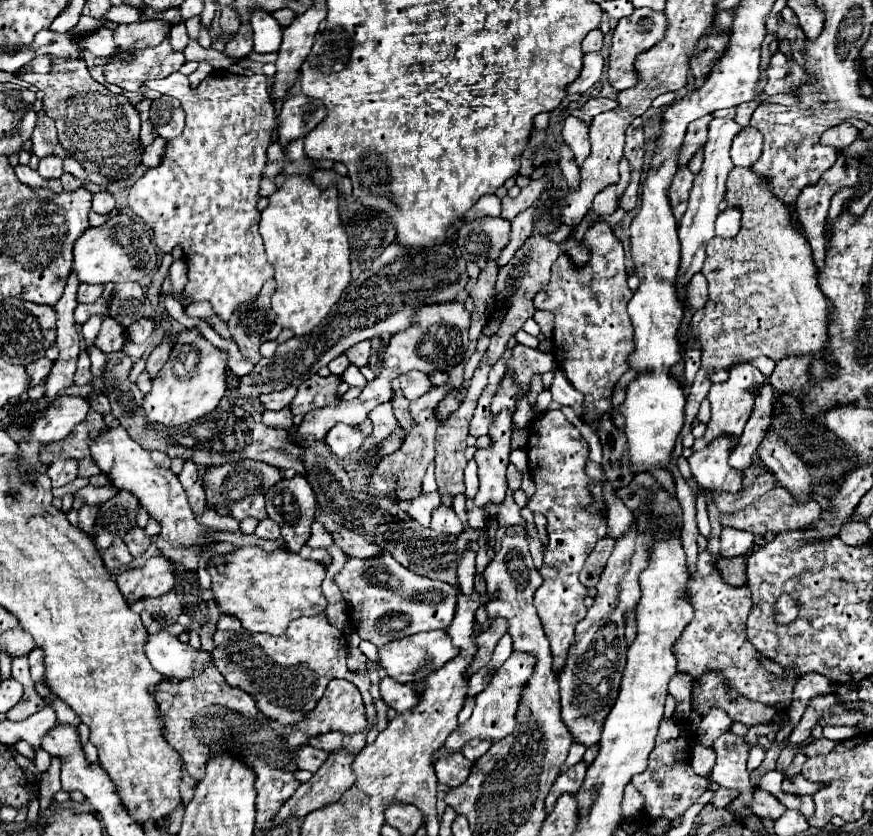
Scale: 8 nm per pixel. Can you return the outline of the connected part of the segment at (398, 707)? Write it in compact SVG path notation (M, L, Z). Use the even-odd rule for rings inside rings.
M390 676L380 682L382 700L396 712L408 712L418 706L420 694L414 690L414 684L398 684Z

